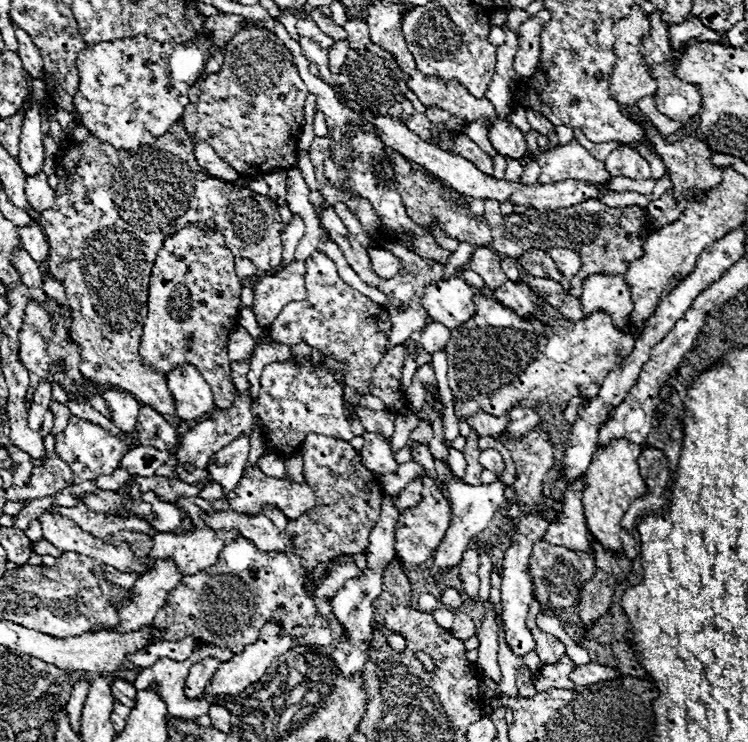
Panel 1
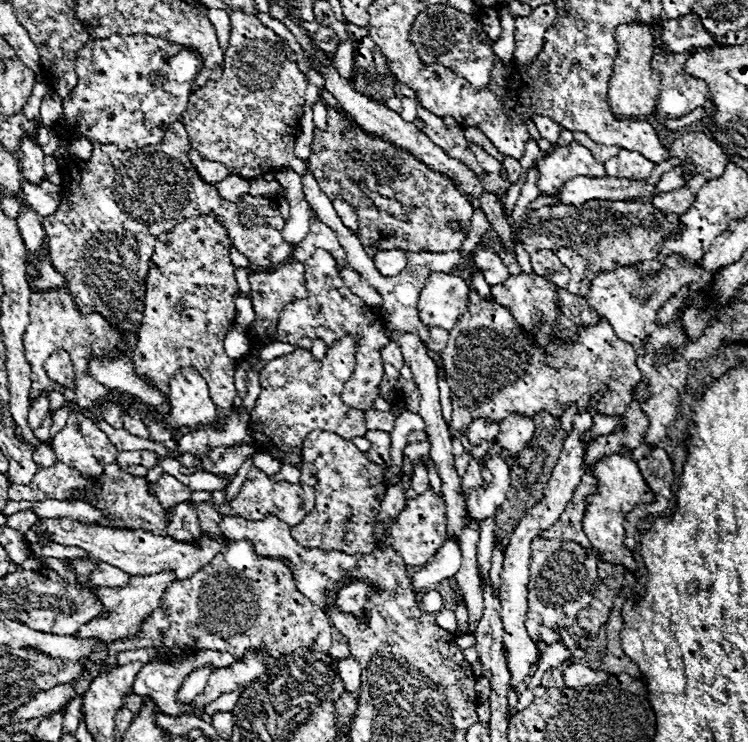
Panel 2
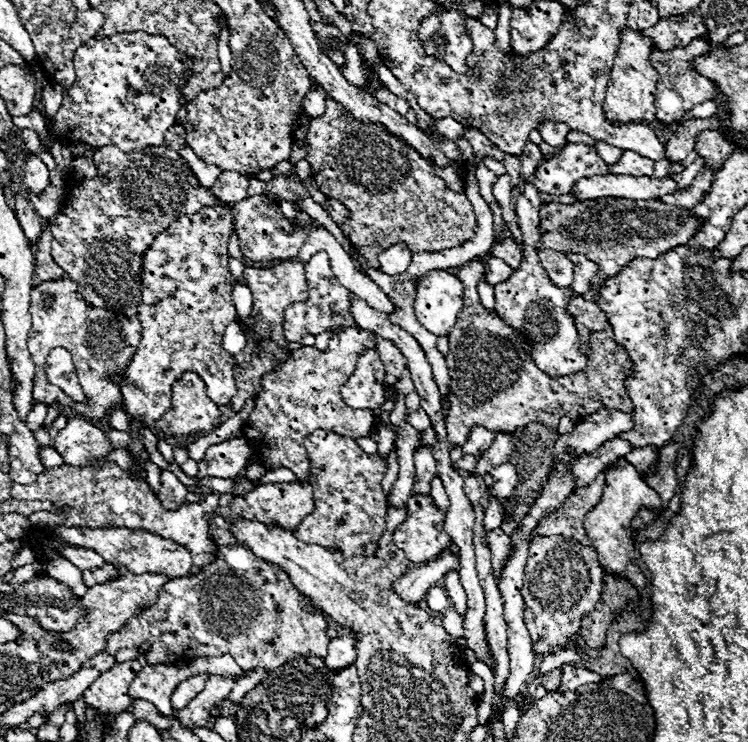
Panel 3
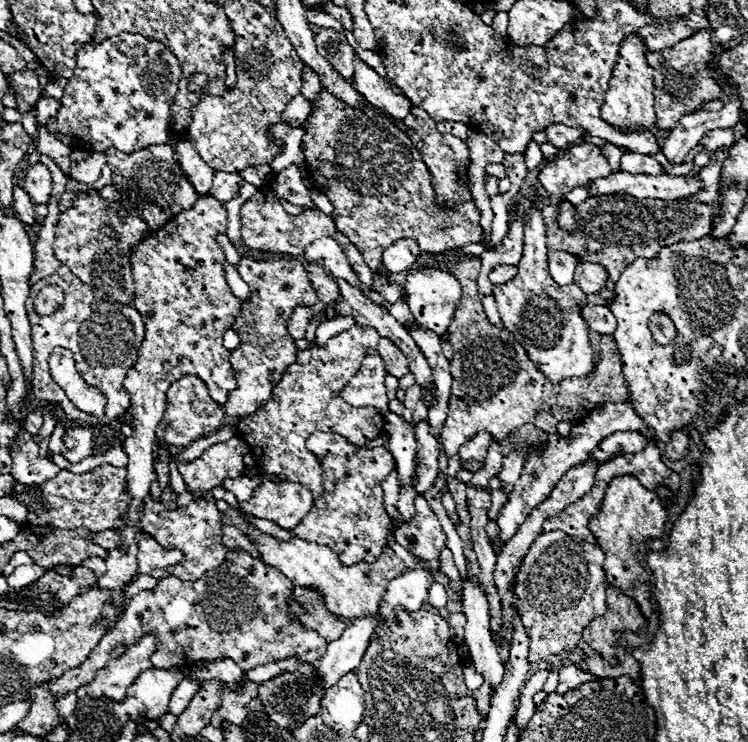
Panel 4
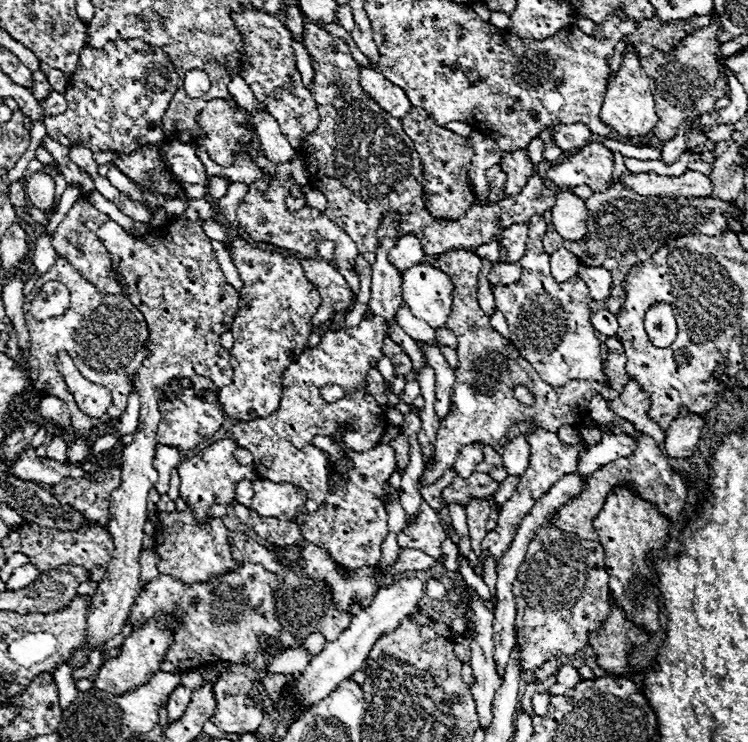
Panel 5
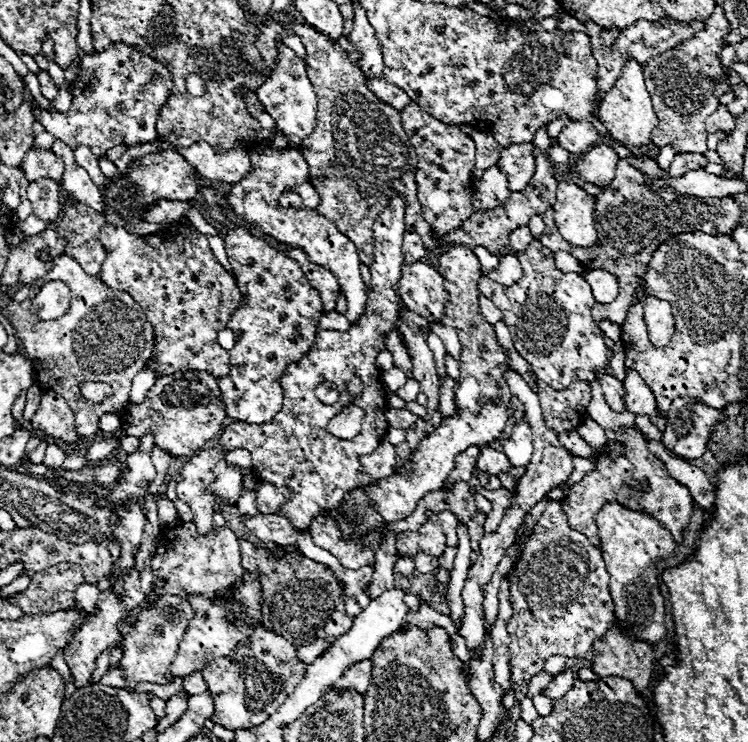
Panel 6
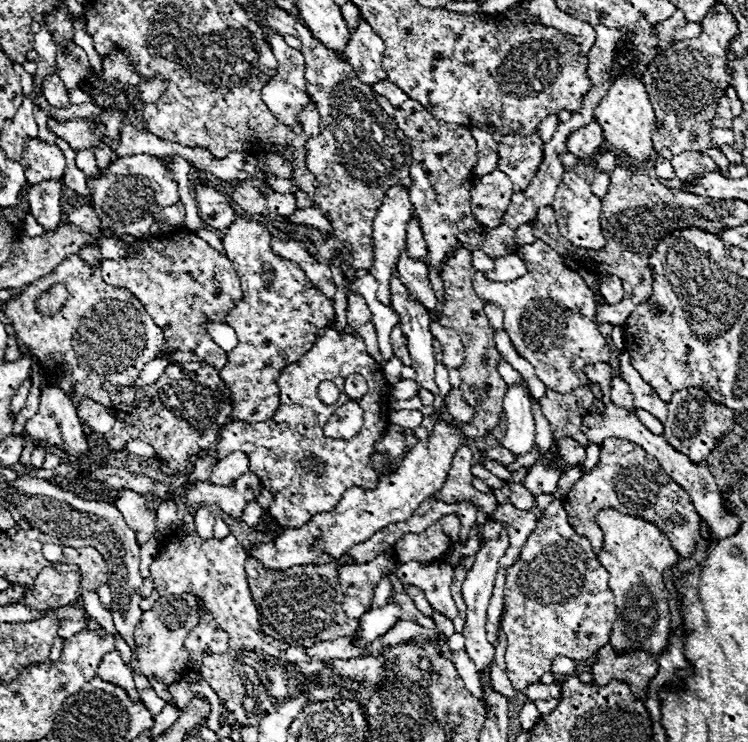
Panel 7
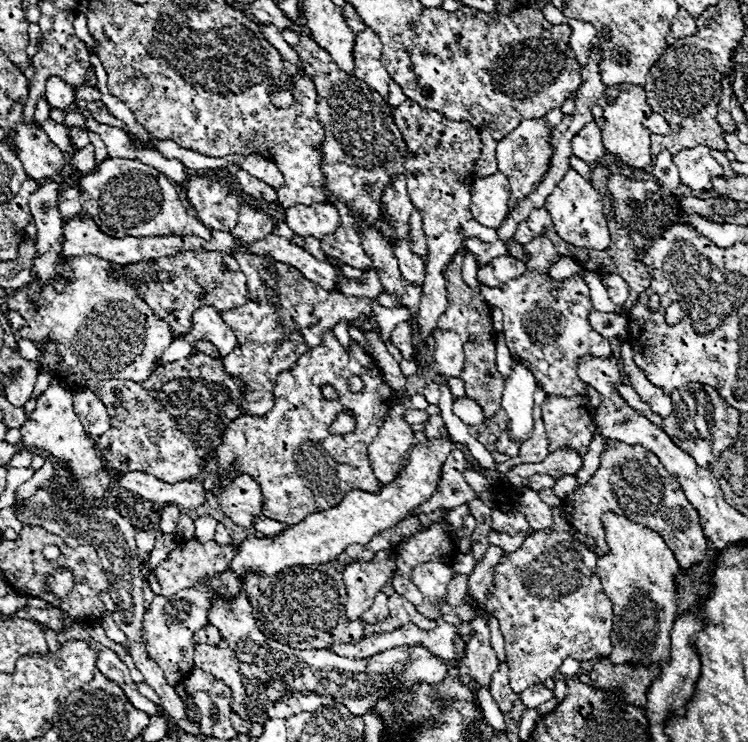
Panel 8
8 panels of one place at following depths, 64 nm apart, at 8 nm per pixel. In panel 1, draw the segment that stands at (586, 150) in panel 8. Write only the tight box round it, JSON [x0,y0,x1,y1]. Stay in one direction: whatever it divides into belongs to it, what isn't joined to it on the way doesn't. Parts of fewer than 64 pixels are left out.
[526,110,554,134]

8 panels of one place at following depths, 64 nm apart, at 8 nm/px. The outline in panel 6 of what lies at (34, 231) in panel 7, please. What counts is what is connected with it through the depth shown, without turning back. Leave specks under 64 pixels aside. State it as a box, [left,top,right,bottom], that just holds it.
[21,213,47,236]

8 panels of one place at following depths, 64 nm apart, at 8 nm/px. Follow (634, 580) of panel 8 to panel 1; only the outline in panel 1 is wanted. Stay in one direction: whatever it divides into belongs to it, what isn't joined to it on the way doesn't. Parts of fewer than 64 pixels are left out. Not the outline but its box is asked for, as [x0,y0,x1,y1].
[584,440,648,552]

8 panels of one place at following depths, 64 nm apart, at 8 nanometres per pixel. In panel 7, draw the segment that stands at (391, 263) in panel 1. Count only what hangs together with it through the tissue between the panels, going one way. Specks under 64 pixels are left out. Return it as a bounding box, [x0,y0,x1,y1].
[406,220,428,260]

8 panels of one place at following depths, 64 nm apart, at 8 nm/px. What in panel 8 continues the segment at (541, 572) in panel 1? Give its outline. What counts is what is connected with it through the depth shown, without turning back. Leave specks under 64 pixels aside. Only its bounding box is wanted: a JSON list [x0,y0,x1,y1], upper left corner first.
[484,506,614,692]

